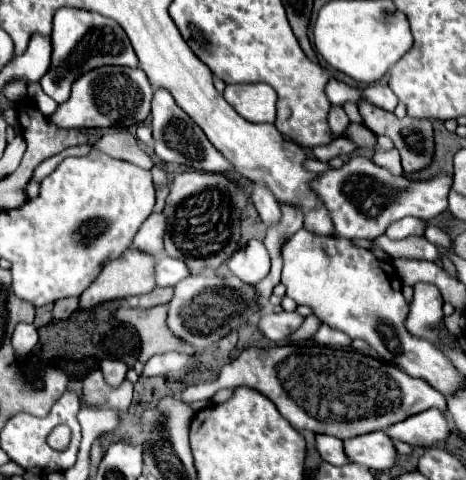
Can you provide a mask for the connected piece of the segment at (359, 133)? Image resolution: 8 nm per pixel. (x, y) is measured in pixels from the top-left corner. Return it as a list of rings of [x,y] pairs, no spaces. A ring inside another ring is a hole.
[[[349,124],[345,136],[347,136],[349,140],[353,140],[357,146],[361,146],[361,148],[371,148],[371,150],[375,148],[375,142],[377,142],[377,136],[375,136],[371,130],[367,130],[363,124]]]

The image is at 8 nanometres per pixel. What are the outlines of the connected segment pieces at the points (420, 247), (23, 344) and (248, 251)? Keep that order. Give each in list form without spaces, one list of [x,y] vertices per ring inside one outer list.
[[[379,236],[379,238],[373,240],[373,244],[377,244],[391,258],[437,260],[437,248],[421,236],[409,236],[409,238],[403,238],[403,240],[389,240],[387,236]]]
[[[19,324],[11,336],[15,356],[27,356],[37,344],[37,330],[33,324]]]
[[[249,240],[247,246],[239,248],[227,262],[229,274],[237,276],[243,284],[255,286],[269,274],[269,254],[259,240]]]

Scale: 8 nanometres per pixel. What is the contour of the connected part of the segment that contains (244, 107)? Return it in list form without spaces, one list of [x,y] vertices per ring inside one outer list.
[[[233,84],[225,88],[223,98],[249,122],[275,120],[277,94],[269,84]]]

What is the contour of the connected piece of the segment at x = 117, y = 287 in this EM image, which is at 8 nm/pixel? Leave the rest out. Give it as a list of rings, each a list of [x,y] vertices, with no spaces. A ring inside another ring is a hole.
[[[135,248],[125,250],[117,260],[109,260],[101,274],[91,282],[91,286],[79,296],[79,310],[89,310],[101,302],[107,300],[119,300],[119,298],[129,298],[129,296],[141,296],[147,294],[155,288],[153,284],[153,256],[139,252]]]

